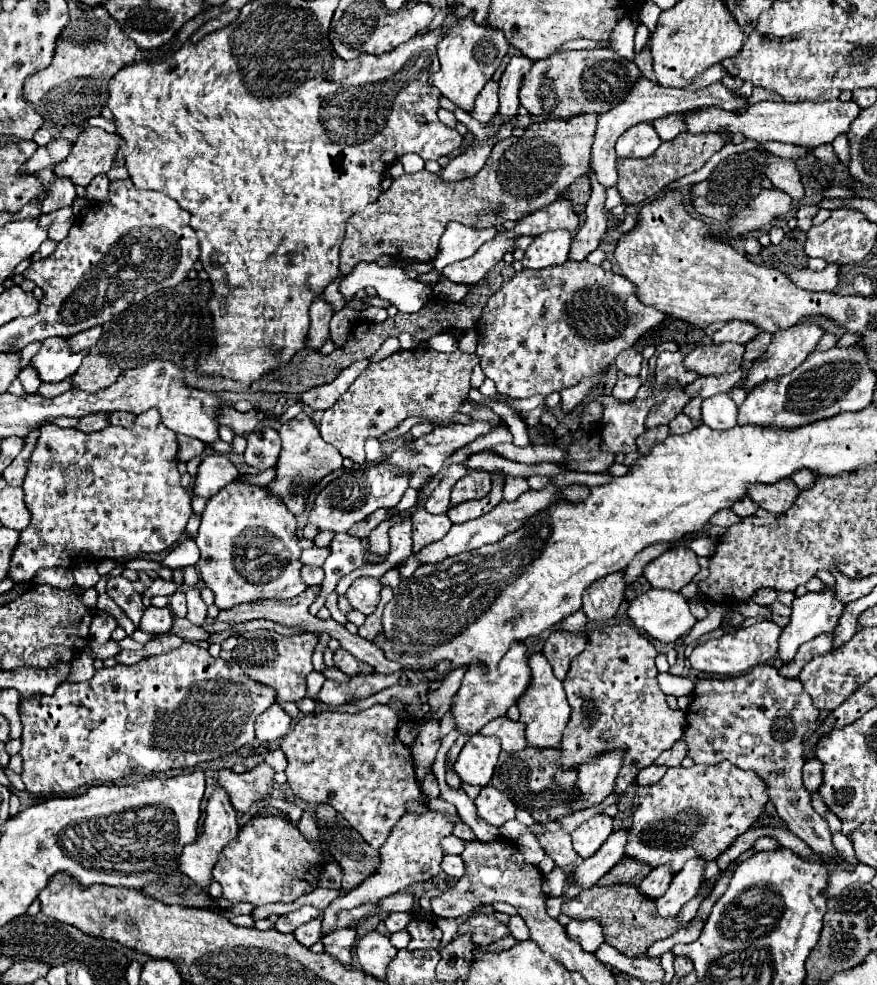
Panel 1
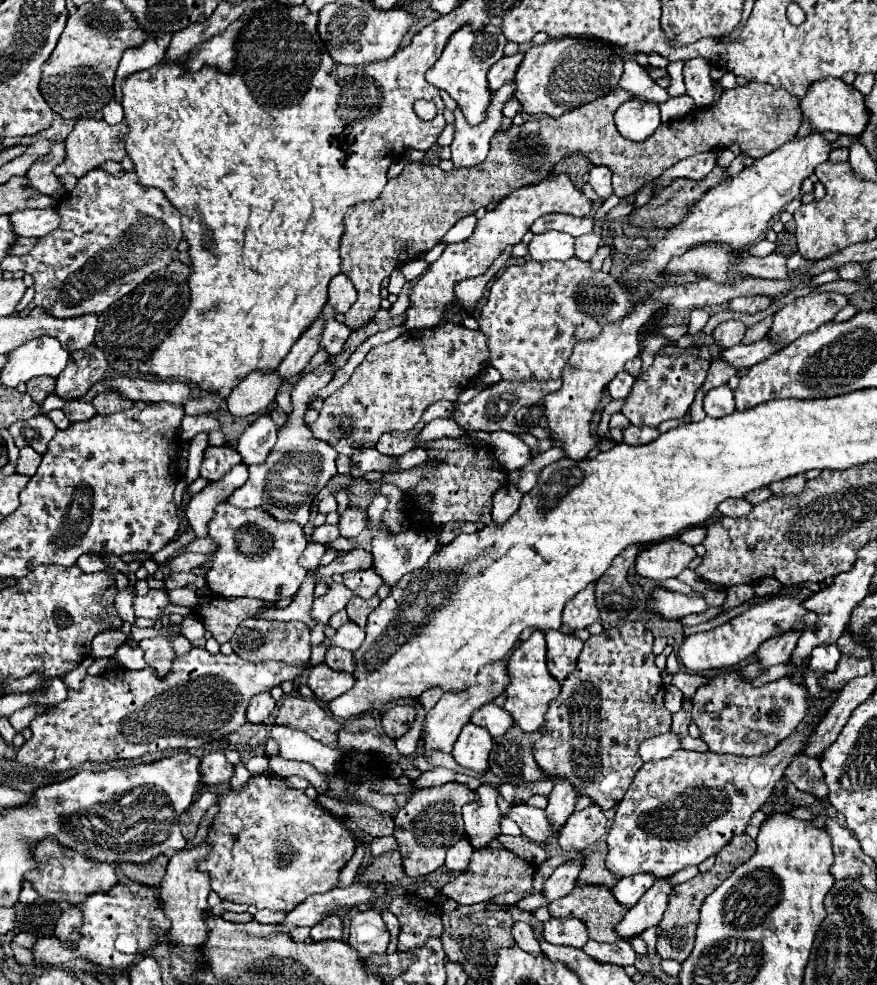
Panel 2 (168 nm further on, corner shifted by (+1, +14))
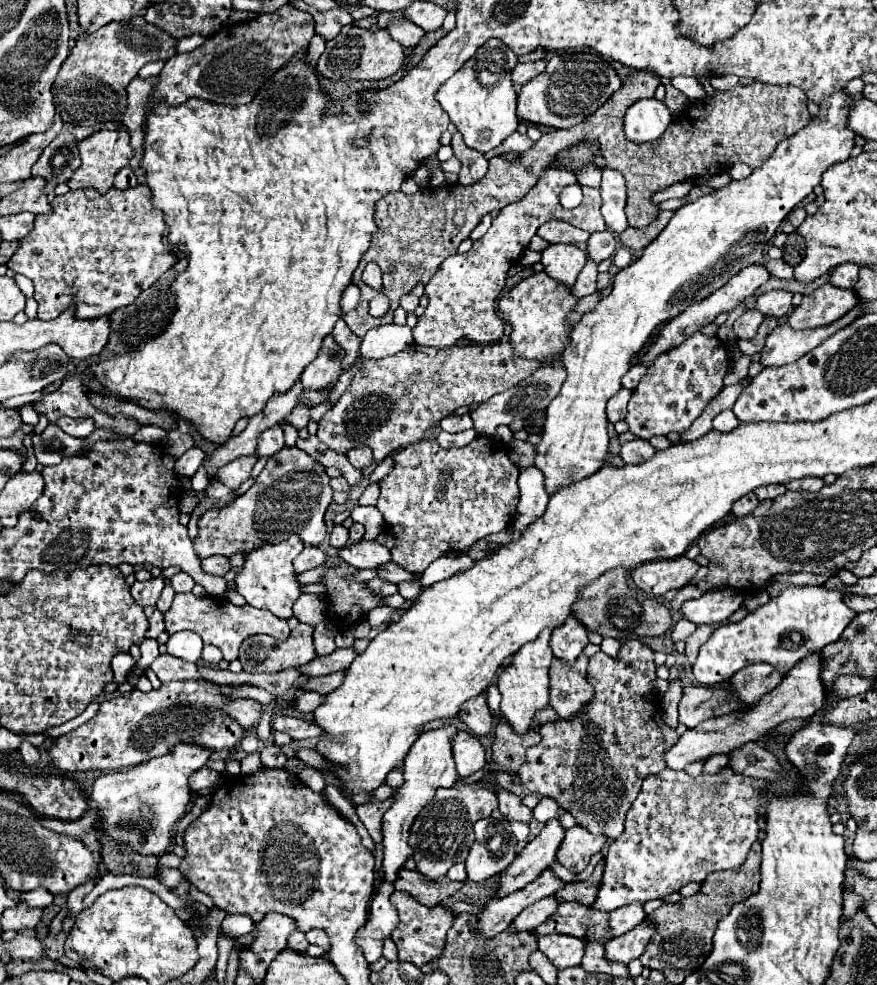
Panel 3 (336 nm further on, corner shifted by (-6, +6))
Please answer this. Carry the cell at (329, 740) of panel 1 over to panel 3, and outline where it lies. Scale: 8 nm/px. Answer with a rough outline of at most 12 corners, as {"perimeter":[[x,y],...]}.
{"perimeter":[[273,718],[273,730],[293,740],[321,736],[319,726],[305,718]]}

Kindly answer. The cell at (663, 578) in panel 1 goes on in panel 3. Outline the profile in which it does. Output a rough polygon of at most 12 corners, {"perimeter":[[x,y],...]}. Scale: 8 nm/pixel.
{"perimeter":[[679,556],[631,570],[637,588],[655,596],[687,586],[699,564]]}

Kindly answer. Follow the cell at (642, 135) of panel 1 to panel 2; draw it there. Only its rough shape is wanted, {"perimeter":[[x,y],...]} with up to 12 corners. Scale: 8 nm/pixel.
{"perimeter":[[624,102],[618,132],[642,142],[660,126],[654,102]]}

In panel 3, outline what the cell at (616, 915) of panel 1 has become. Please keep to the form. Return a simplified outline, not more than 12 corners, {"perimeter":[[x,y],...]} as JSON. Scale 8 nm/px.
{"perimeter":[[577,902],[533,930],[533,936],[569,934],[583,942],[609,942],[609,914]]}

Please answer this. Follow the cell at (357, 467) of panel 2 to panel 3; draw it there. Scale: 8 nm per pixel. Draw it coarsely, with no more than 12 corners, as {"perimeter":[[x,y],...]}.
{"perimeter":[[357,446],[347,450],[347,460],[365,470],[373,466],[371,448]]}

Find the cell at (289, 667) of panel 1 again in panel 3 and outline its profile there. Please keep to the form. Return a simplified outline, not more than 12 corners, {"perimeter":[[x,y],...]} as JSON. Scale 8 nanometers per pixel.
{"perimeter":[[313,626],[279,642],[257,634],[239,650],[245,672],[281,672],[315,658]]}

